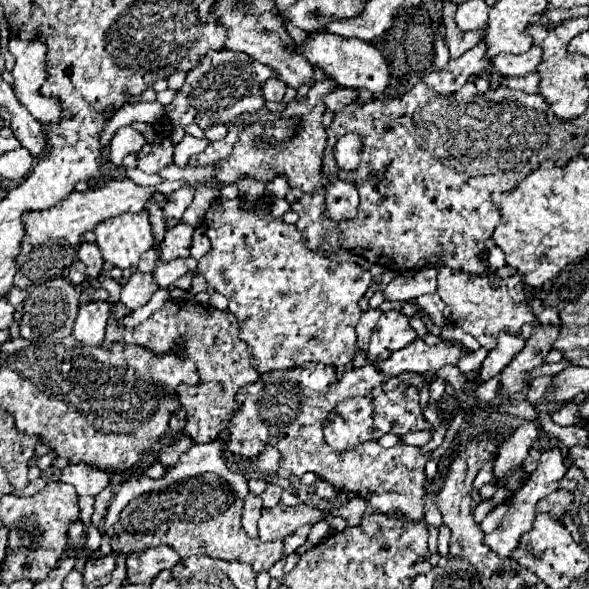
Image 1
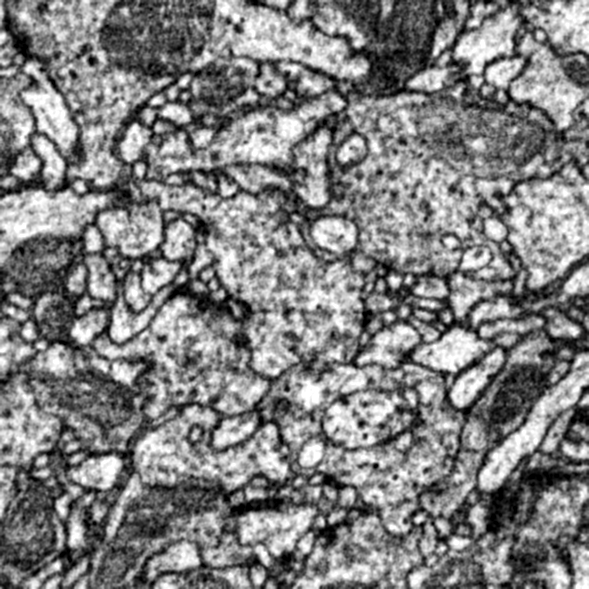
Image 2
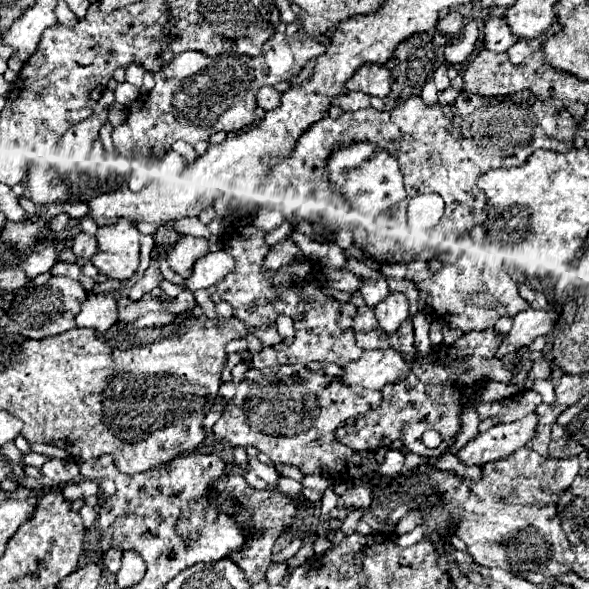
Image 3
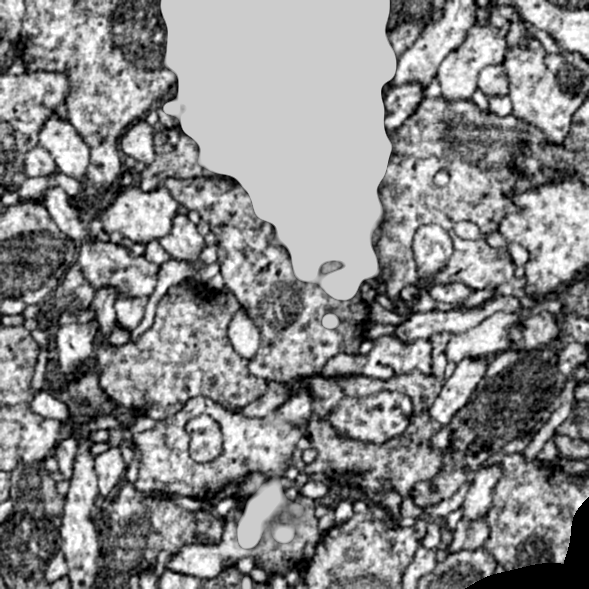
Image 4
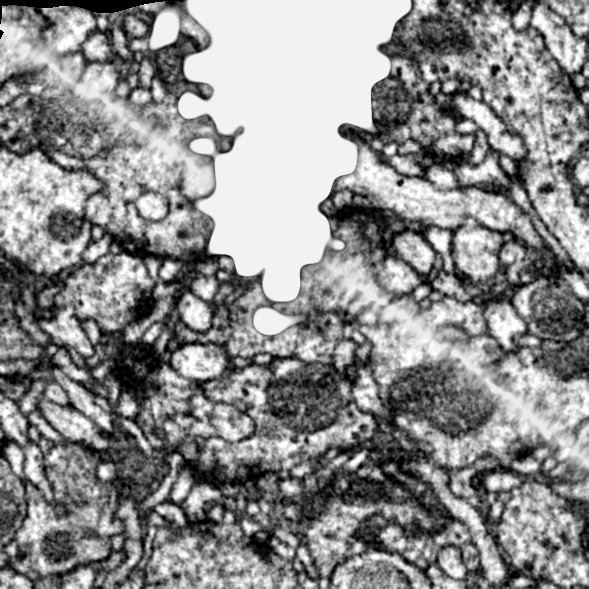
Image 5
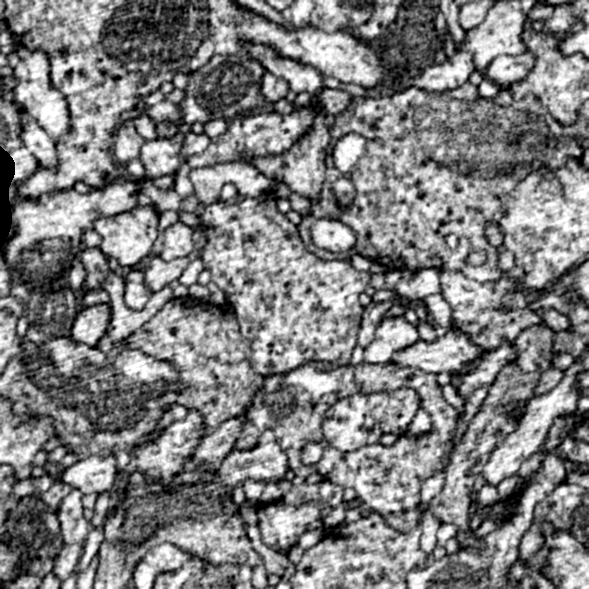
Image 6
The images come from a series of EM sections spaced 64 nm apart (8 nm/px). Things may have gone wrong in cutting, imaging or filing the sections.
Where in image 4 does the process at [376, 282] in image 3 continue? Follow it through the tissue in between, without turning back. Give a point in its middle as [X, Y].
[451, 293]

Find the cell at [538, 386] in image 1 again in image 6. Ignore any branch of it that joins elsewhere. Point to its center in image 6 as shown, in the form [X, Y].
[549, 379]

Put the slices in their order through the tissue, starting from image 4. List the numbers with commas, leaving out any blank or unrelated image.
4, 2, 6, 1, 5, 3

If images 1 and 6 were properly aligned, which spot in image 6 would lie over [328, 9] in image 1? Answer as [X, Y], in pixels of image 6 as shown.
[328, 9]

